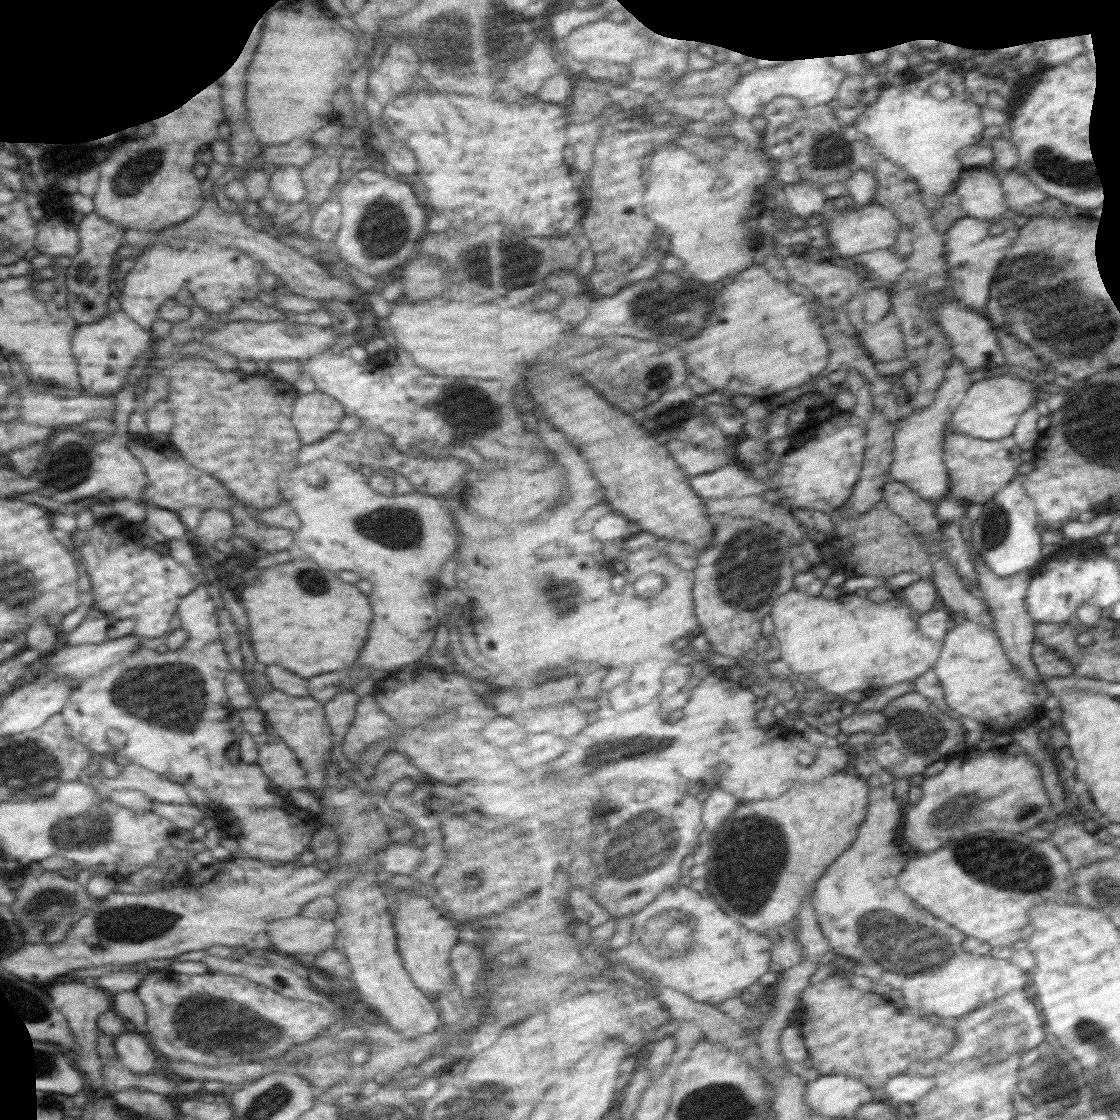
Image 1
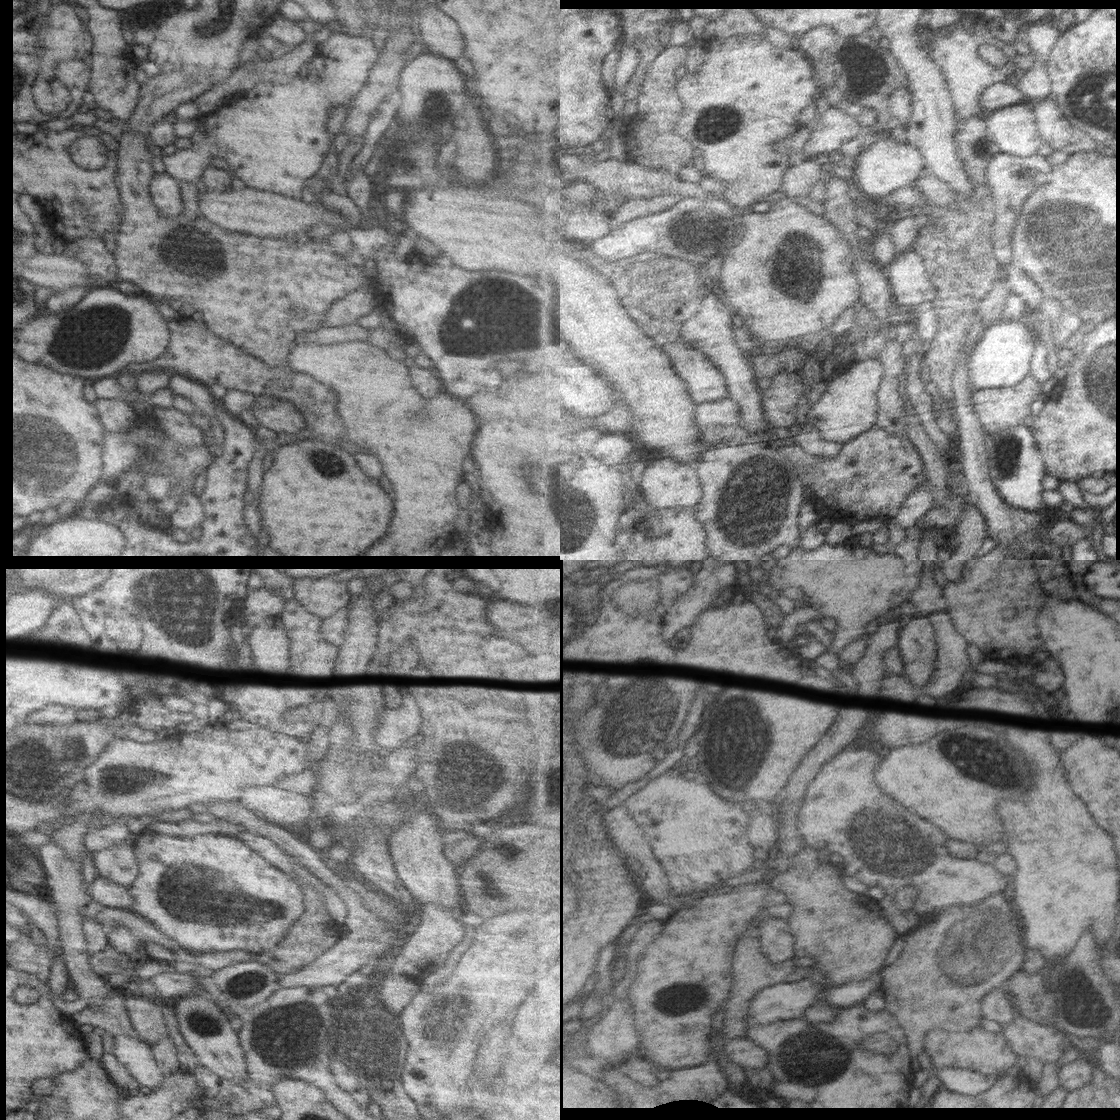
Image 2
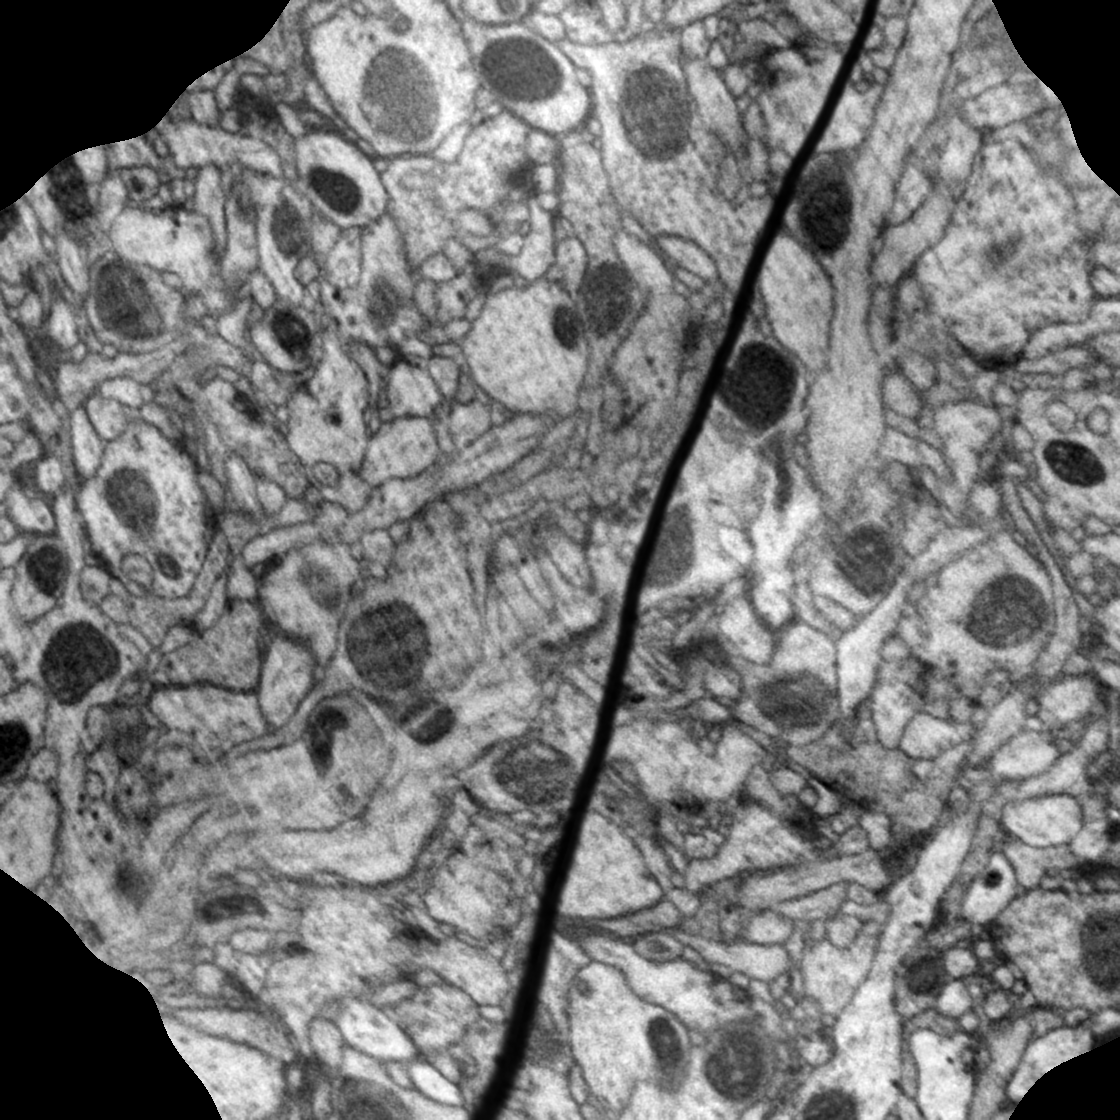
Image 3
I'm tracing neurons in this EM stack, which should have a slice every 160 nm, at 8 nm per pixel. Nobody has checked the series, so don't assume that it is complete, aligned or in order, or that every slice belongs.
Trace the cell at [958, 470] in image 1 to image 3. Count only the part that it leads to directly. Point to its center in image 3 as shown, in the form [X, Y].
[1031, 867]

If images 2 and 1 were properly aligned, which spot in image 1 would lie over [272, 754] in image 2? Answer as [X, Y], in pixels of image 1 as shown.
[275, 886]

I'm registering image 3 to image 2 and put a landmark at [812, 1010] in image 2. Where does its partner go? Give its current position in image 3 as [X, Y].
[419, 1085]

